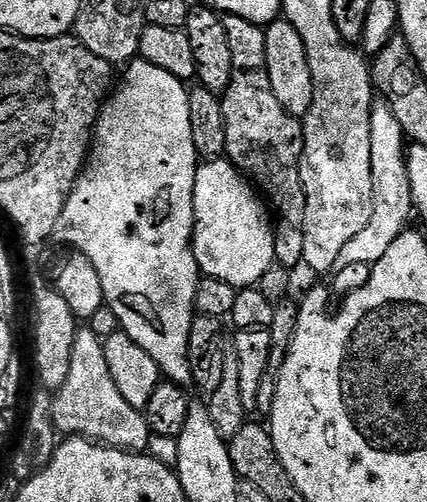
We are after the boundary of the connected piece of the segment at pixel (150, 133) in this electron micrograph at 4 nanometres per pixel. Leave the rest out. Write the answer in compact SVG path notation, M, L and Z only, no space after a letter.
M137 58L124 69L125 77L120 77L115 91L101 106L97 115L97 127L93 130L93 142L89 150L89 159L81 169L81 177L67 198L67 206L63 206L63 214L57 223L56 239L70 244L80 255L91 258L91 266L99 274L99 282L103 282L103 294L107 307L115 310L115 318L119 318L121 331L126 332L155 362L161 367L162 377L175 384L188 385L192 381L189 365L189 335L195 315L195 294L199 269L193 253L193 195L195 194L195 174L199 157L195 150L195 138L191 138L191 106L189 105L189 88L175 74L167 74L167 70L159 70L159 66L151 66L151 62Z

